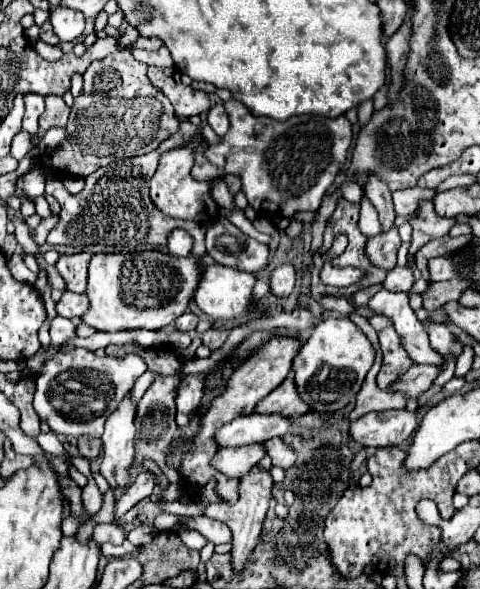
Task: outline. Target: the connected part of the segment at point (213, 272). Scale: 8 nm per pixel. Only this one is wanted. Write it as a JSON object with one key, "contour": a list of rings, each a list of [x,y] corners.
{"contour":[[[202,264],[202,276],[200,284],[196,286],[194,300],[198,308],[212,320],[240,320],[250,310],[250,288],[254,286],[254,280],[254,274],[240,272],[236,268],[228,268],[222,264]]]}

